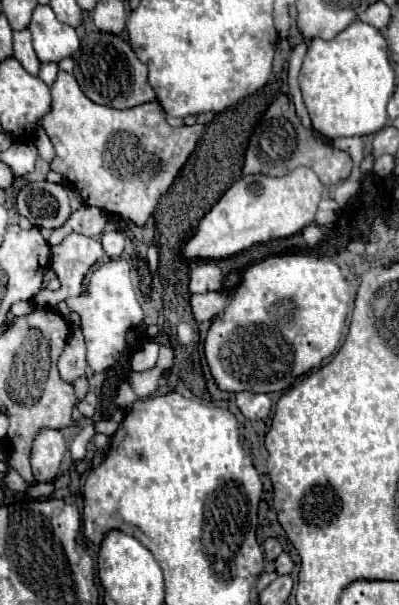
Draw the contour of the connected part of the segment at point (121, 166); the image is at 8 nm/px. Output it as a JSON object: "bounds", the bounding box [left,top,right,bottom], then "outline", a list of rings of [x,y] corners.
{"bounds":[41,71,213,227],"outline":[[[59,71],[57,81],[51,87],[51,95],[53,95],[53,107],[41,121],[43,129],[47,131],[57,151],[57,157],[51,163],[51,169],[61,173],[67,181],[73,183],[73,187],[81,193],[85,205],[99,207],[101,211],[111,215],[121,215],[123,219],[133,221],[137,227],[143,227],[147,219],[153,215],[161,195],[167,193],[167,189],[175,181],[175,175],[193,153],[205,123],[213,119],[213,113],[205,113],[197,117],[197,125],[193,127],[169,127],[157,101],[143,103],[139,107],[125,109],[125,111],[97,105],[83,95],[75,77],[65,71]]]}

